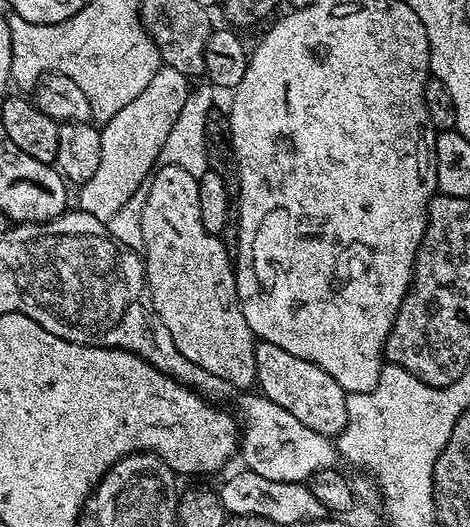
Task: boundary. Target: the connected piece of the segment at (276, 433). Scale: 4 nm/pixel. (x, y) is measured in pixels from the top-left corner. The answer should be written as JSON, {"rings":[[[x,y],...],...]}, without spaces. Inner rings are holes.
{"rings":[[[253,393],[238,394],[241,396],[237,399],[236,411],[239,416],[239,456],[246,468],[268,480],[305,483],[317,470],[338,466],[337,444],[330,436],[307,429],[307,425],[265,395],[249,394]]]}

